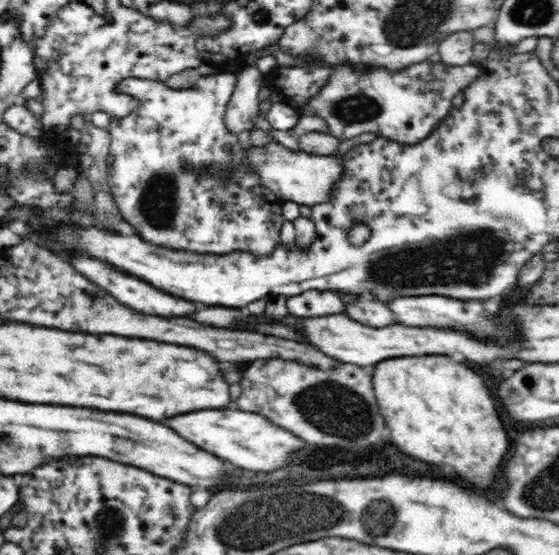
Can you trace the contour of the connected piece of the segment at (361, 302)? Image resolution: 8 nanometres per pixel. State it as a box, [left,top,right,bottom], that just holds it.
[345,296,397,328]

